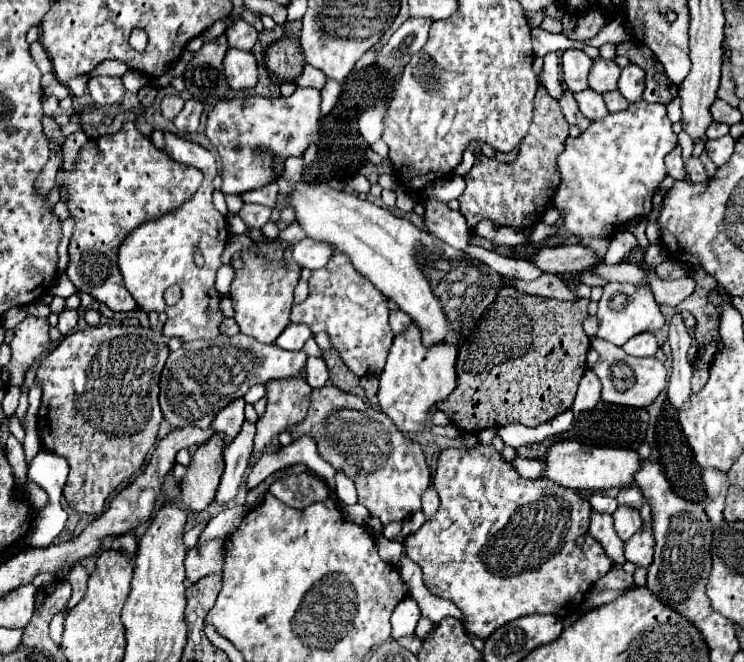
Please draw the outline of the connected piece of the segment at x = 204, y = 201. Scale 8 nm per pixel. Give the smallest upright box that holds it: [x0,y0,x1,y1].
[118,133,230,343]

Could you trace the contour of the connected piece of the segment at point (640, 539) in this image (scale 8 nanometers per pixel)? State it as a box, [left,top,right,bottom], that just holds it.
[626,523,654,567]

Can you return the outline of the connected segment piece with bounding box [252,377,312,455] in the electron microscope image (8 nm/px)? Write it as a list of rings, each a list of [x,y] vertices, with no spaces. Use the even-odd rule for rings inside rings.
[[[306,377],[278,379],[266,385],[268,407],[256,423],[252,455],[262,453],[262,449],[268,447],[274,437],[304,421],[310,405],[310,391],[312,389],[306,383]]]

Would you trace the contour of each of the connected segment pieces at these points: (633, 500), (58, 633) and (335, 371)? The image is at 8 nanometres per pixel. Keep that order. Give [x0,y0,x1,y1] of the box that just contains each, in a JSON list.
[[616,485,650,521],[50,611,68,645],[322,349,360,391]]

